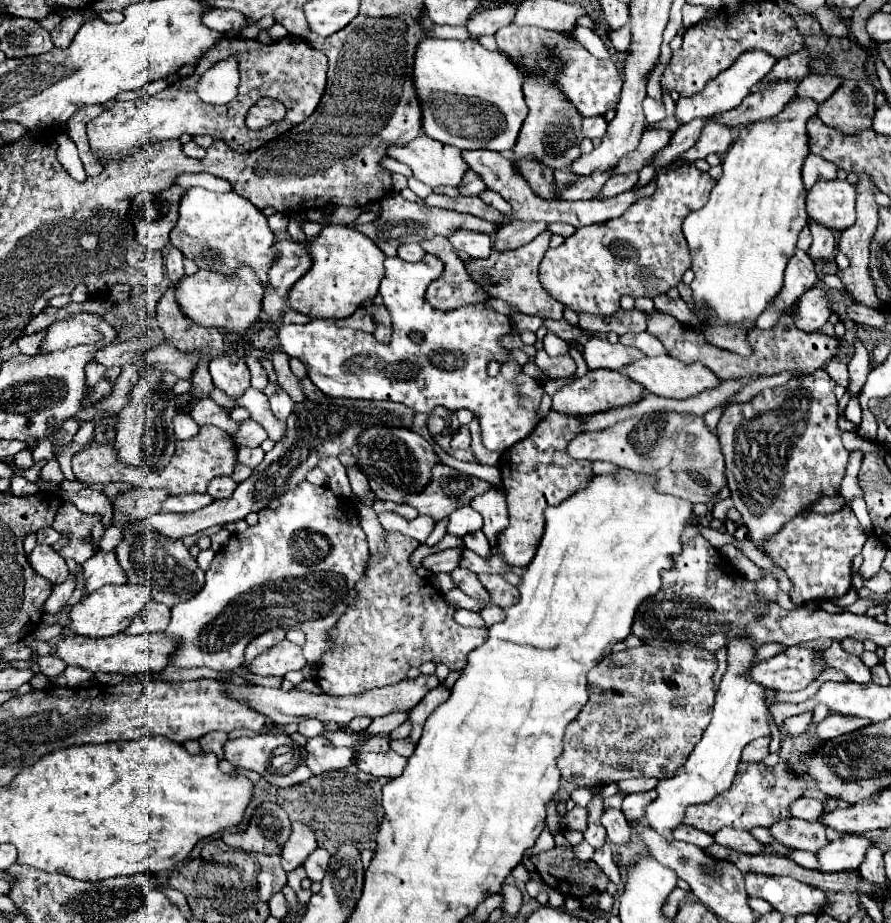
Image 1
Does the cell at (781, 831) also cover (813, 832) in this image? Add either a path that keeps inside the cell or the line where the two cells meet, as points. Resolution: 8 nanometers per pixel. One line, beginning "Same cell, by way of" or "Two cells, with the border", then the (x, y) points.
Same cell, by way of (794, 832)

